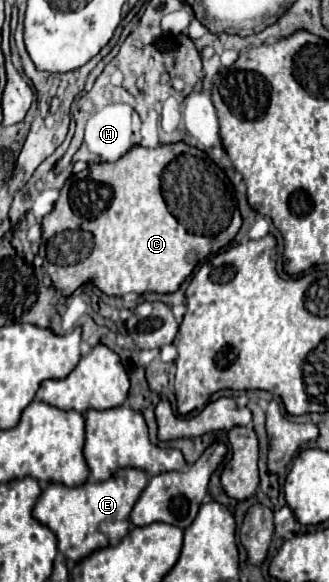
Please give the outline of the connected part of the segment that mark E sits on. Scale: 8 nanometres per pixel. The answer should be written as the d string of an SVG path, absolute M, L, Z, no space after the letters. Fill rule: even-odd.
M120 468L104 482L84 482L80 486L66 486L48 482L38 496L32 510L34 518L46 524L58 538L58 550L72 562L86 558L90 552L114 546L130 530L130 512L138 496L148 484L148 476L140 468Z

